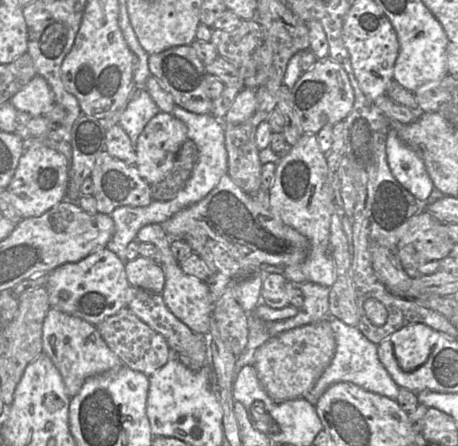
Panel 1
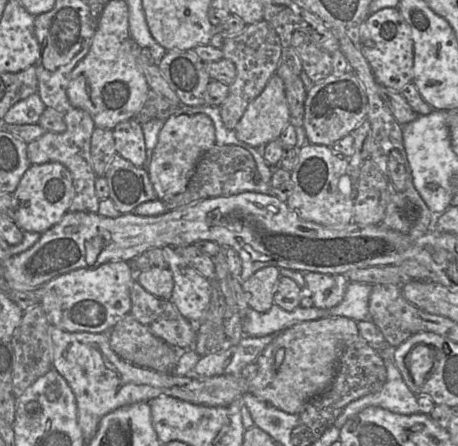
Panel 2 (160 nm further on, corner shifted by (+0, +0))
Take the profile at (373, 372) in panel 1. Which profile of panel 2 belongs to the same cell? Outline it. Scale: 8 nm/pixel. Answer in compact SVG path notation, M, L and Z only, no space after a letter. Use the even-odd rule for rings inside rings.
M391 346L377 351L387 369L387 379L381 390L349 403L335 420L334 426L340 428L349 418L369 406L403 415L420 413L417 396L409 389L394 362L394 348Z

